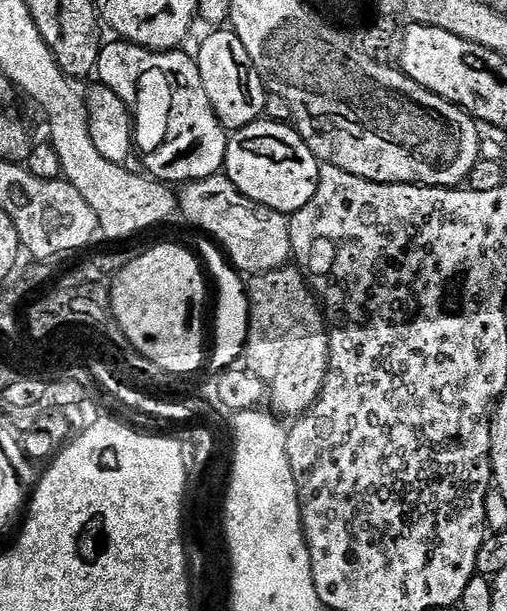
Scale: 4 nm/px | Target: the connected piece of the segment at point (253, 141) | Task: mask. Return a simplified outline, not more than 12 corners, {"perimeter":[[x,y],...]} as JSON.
{"perimeter":[[263,118],[226,142],[224,174],[273,212],[308,206],[320,161]]}

